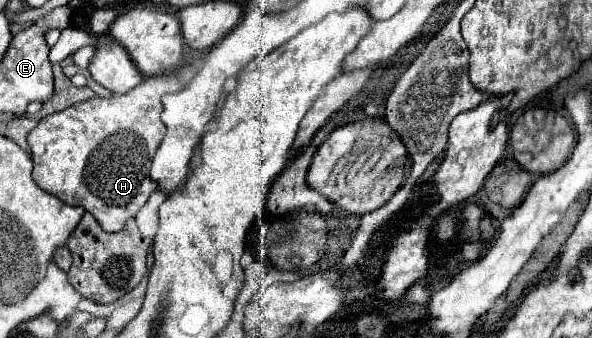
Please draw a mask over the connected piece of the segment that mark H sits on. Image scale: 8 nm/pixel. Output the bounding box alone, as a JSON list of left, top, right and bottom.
[28,76,182,232]

